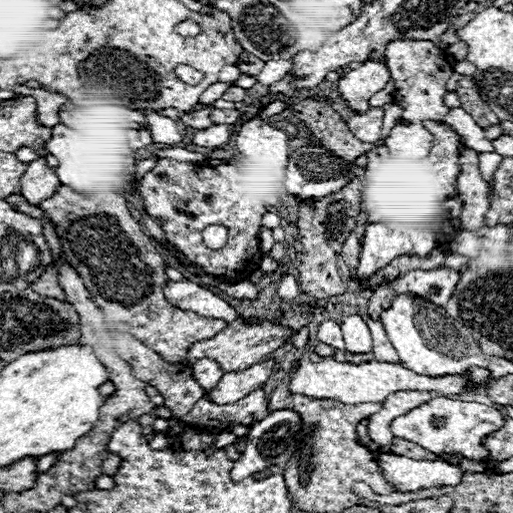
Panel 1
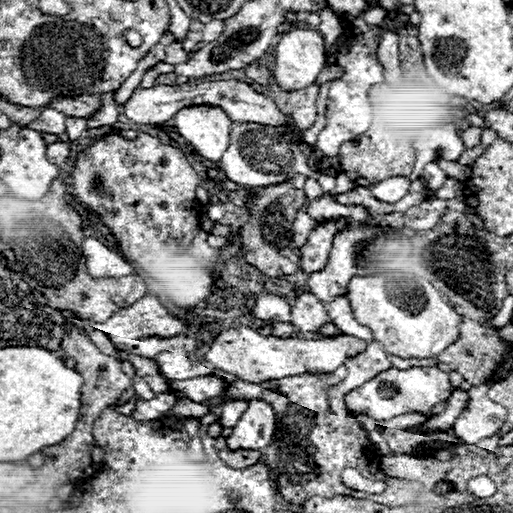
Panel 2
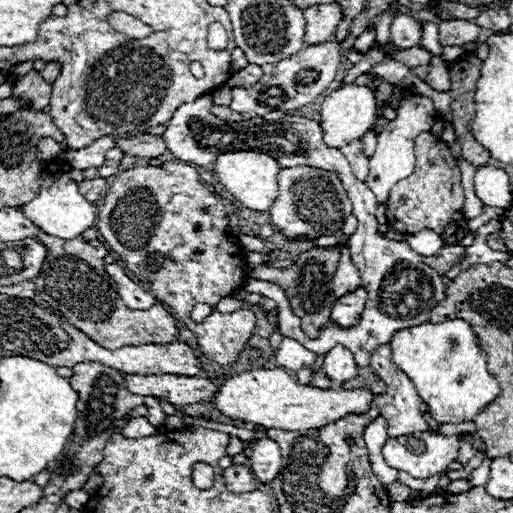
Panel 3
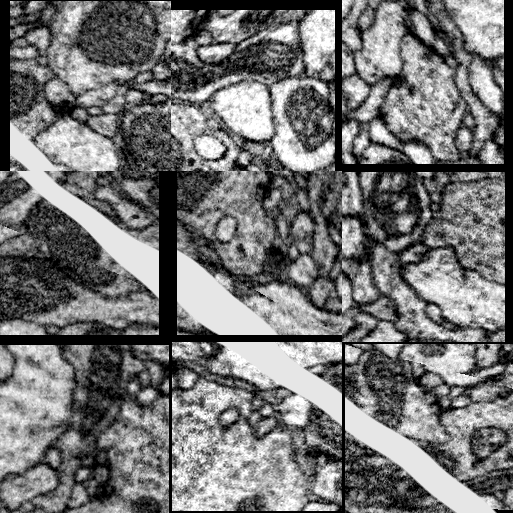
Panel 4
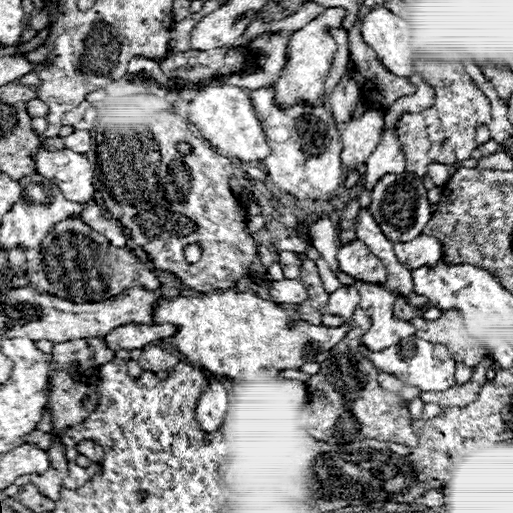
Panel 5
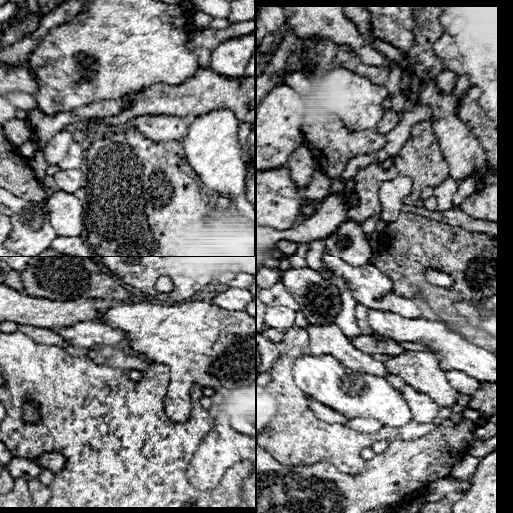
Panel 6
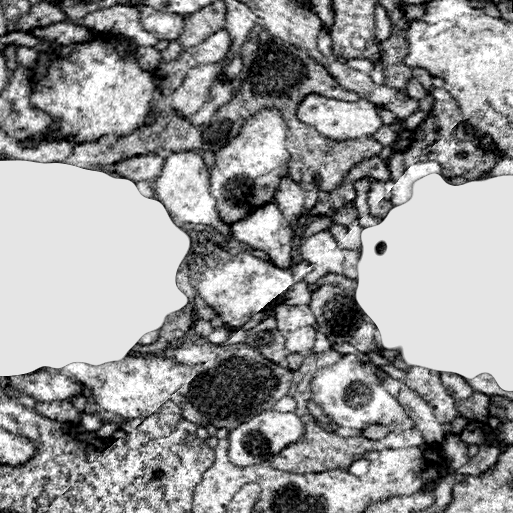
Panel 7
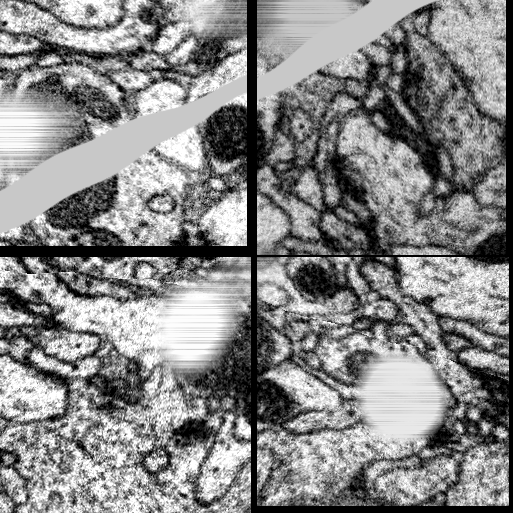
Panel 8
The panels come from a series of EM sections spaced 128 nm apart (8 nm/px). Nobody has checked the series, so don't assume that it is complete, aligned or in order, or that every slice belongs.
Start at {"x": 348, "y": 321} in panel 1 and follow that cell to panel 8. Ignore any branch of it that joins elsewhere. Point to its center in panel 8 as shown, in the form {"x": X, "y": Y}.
{"x": 269, "y": 295}

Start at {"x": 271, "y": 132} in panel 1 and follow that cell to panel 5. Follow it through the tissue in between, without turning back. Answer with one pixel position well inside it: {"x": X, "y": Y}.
{"x": 220, "y": 114}

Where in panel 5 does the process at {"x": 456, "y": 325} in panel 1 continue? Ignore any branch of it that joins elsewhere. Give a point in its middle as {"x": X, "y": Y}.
{"x": 485, "y": 306}

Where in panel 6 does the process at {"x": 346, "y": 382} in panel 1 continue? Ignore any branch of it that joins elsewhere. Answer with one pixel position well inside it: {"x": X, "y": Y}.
{"x": 204, "y": 343}

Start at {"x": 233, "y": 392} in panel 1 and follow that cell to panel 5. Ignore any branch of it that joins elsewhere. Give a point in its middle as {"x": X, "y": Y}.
{"x": 132, "y": 337}

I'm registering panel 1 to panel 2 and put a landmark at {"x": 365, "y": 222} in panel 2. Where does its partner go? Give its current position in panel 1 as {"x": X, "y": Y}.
{"x": 418, "y": 247}

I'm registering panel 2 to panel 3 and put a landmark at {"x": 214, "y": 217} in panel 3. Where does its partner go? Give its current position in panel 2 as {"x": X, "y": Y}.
{"x": 177, "y": 177}

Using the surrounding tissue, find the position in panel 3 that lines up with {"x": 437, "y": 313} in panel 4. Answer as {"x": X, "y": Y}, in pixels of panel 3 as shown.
{"x": 430, "y": 401}

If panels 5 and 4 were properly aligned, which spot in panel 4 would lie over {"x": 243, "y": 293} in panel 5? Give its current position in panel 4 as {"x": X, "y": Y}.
{"x": 263, "y": 275}

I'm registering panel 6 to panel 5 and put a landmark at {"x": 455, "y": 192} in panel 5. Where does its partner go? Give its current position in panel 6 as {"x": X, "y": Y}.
{"x": 399, "y": 243}

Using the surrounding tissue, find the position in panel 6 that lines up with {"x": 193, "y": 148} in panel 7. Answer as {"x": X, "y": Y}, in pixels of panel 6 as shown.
{"x": 226, "y": 116}

